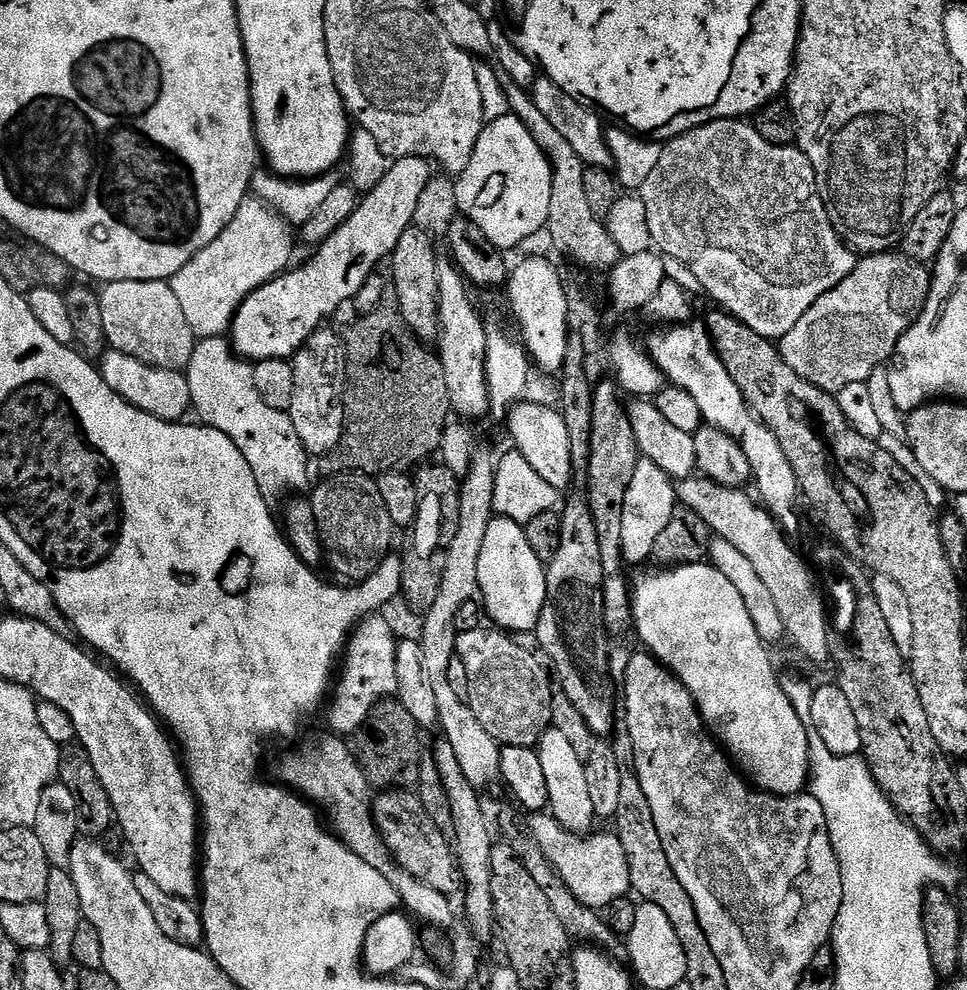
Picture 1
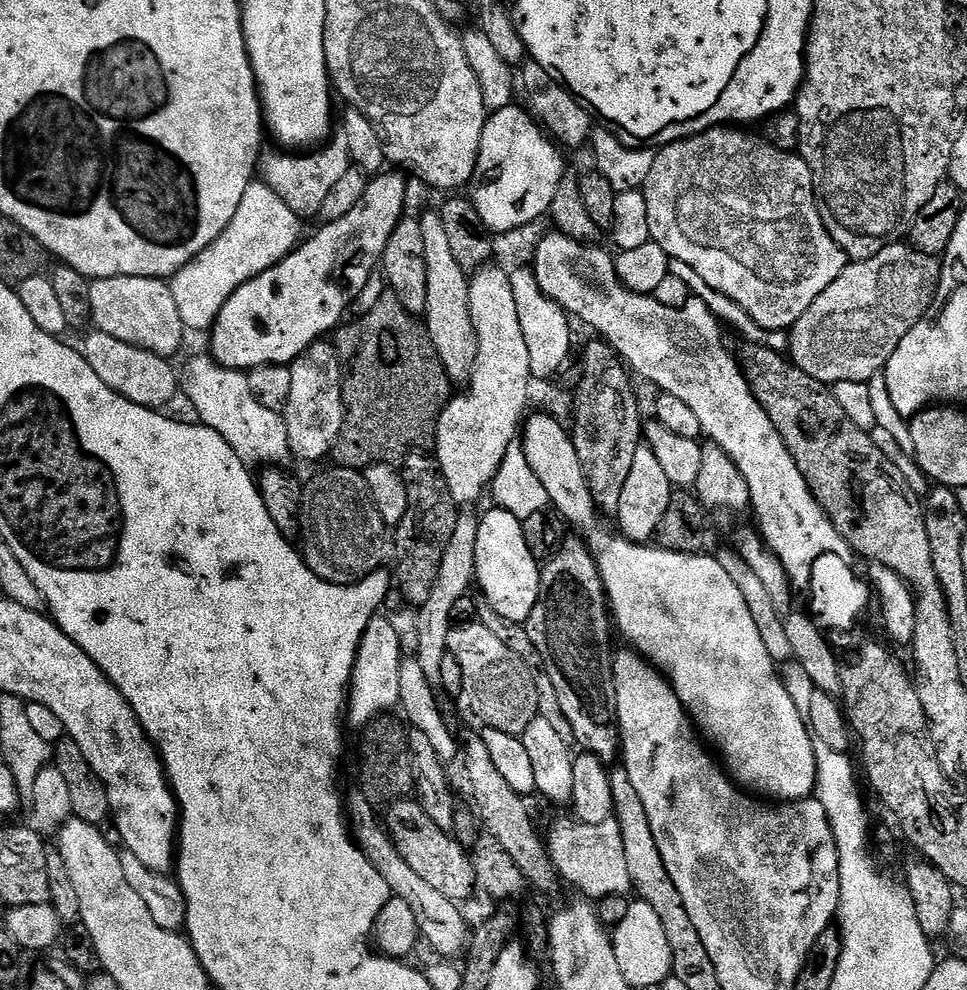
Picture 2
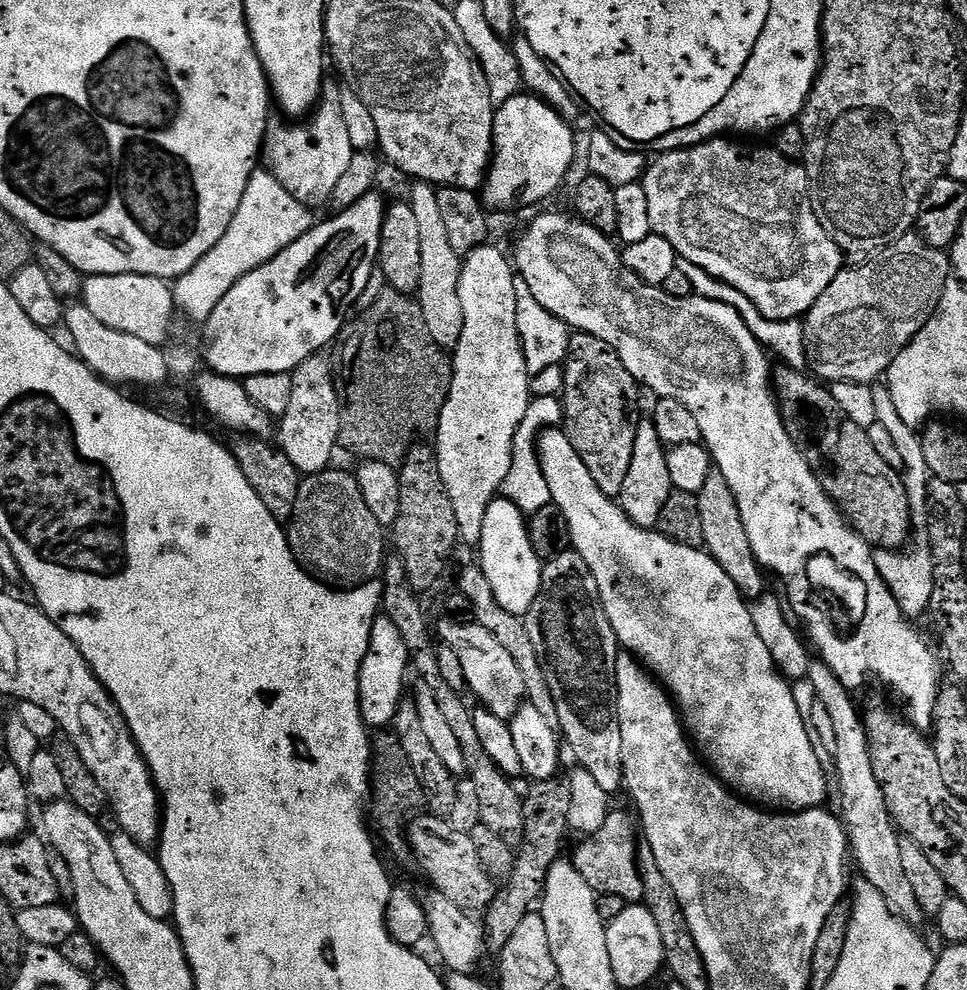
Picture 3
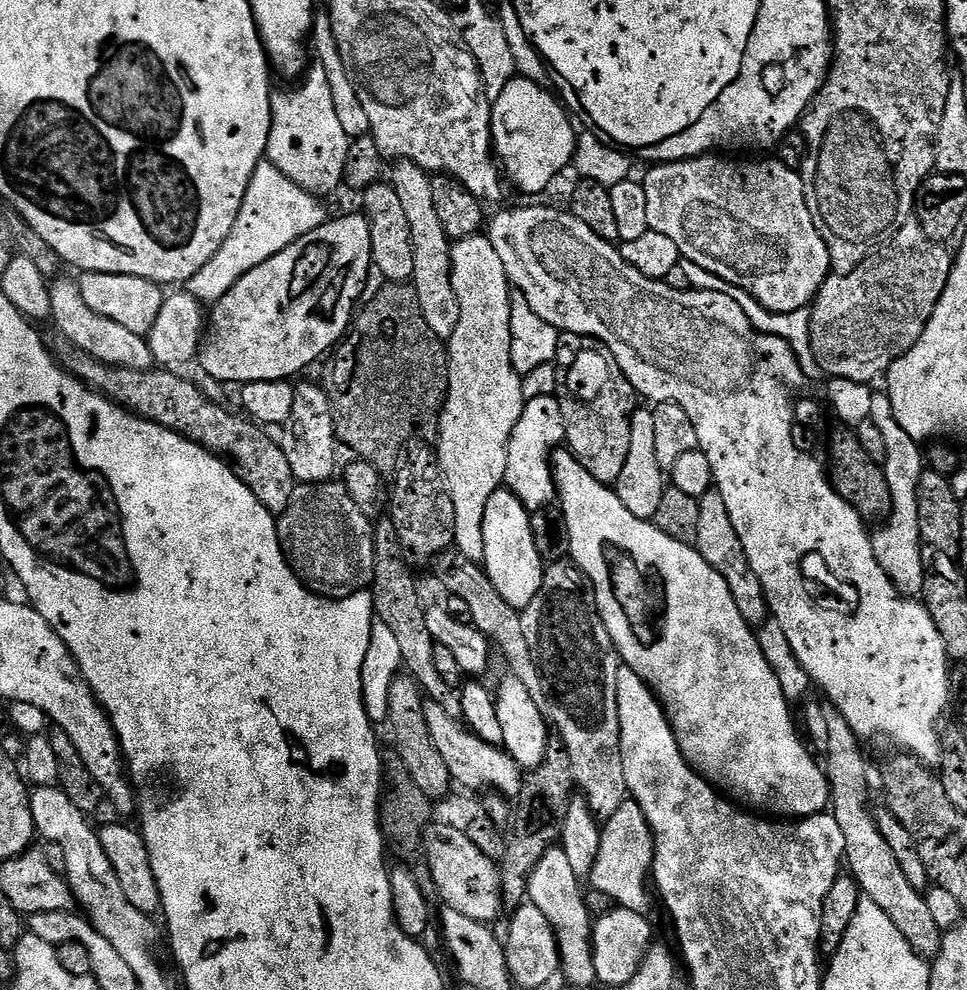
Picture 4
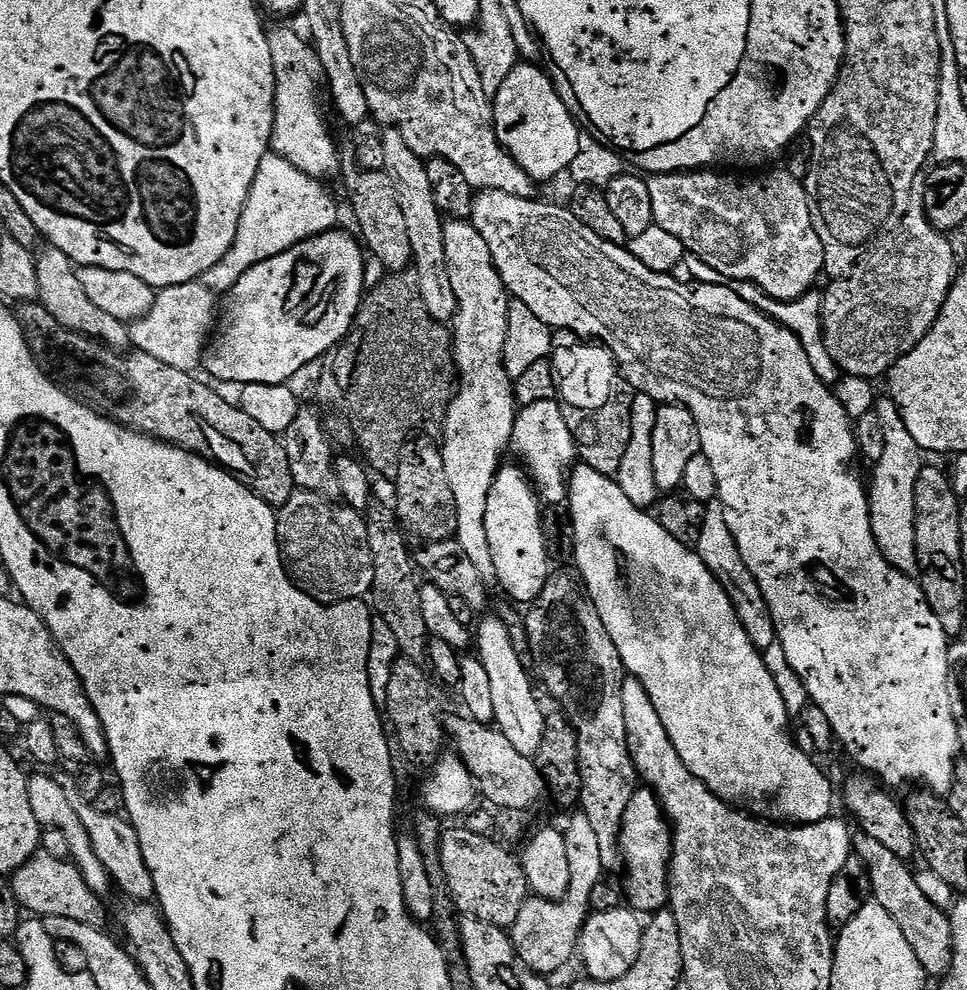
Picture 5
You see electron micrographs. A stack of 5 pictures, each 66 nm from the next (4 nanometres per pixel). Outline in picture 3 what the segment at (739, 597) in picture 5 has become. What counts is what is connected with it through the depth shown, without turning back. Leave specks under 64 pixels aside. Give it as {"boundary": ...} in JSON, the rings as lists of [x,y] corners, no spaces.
{"boundary":[[[718,474],[708,476],[706,486],[702,486],[702,490],[696,493],[696,501],[698,514],[702,517],[703,547],[708,555],[714,558],[714,562],[718,562],[718,566],[722,566],[722,570],[726,570],[734,586],[738,586],[738,590],[749,601],[765,595],[766,576],[760,565],[756,563],[756,559],[752,557],[750,538],[746,538],[746,526],[742,526],[742,518],[738,514],[738,502],[730,486],[726,486],[726,478]]]}

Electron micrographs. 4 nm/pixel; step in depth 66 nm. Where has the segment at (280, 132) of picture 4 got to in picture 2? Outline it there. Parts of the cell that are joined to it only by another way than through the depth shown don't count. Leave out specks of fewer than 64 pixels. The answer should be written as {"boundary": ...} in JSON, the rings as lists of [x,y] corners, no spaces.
{"boundary":[[[342,130],[335,131],[331,140],[316,151],[305,154],[285,152],[277,147],[271,147],[266,146],[261,149],[257,175],[261,183],[270,186],[282,198],[282,202],[285,202],[290,210],[304,220],[308,220],[310,216],[319,215],[331,187],[352,167],[346,134]]]}

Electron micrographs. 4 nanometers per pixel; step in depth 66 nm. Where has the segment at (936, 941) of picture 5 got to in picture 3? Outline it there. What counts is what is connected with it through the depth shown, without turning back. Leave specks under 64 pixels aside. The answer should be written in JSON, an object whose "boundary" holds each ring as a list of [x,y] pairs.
{"boundary":[[[809,663],[806,679],[815,699],[820,700],[822,706],[826,706],[826,711],[830,713],[830,719],[834,725],[834,748],[830,752],[833,762],[836,763],[834,788],[835,791],[836,788],[840,791],[840,812],[838,811],[838,816],[843,823],[844,833],[848,836],[851,859],[853,861],[856,859],[856,864],[860,867],[859,875],[866,882],[870,882],[870,886],[874,886],[874,890],[878,890],[878,894],[882,894],[882,898],[886,898],[892,912],[908,924],[920,926],[920,923],[925,923],[926,917],[923,910],[918,906],[918,900],[914,898],[914,890],[911,889],[906,874],[902,874],[901,837],[898,835],[896,825],[892,822],[892,815],[888,813],[886,798],[882,794],[882,786],[878,786],[878,782],[874,778],[874,766],[870,762],[870,750],[868,749],[868,735],[864,730],[861,713],[859,711],[856,713],[856,704],[851,698],[853,695],[849,692],[849,689],[844,688],[838,682],[836,675],[822,663]]]}

